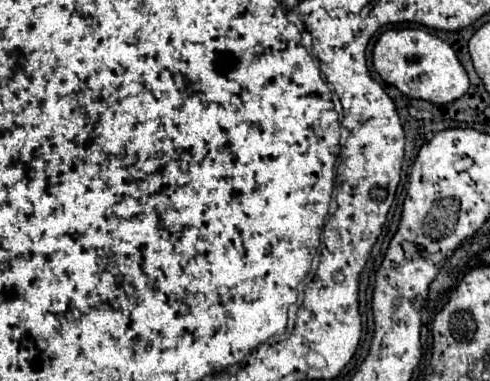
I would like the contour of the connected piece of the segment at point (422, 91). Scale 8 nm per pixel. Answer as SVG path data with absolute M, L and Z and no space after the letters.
M421 28L383 32L373 48L373 66L387 84L393 84L409 98L421 98L433 104L449 104L459 100L469 90L469 76L457 60L453 48Z

